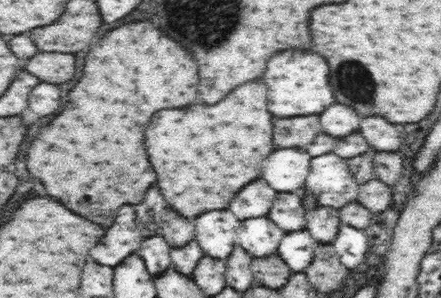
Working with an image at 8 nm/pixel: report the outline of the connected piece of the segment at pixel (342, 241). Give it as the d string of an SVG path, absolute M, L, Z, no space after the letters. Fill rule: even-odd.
M342 223L332 245L338 258L348 269L354 269L358 263L362 263L364 255L369 251L368 236L364 234L364 230Z

